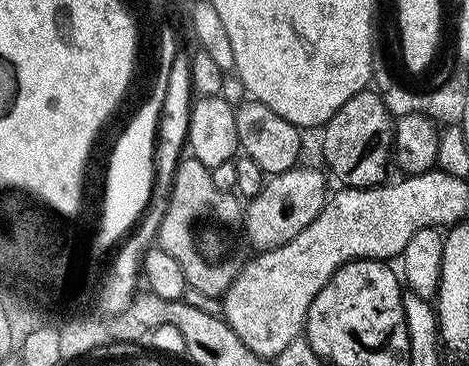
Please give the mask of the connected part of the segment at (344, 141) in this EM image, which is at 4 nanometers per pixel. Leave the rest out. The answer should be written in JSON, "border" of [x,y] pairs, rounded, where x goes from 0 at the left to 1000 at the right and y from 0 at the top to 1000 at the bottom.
{"border":[[[783,240],[778,246],[772,246],[761,257],[759,262],[751,262],[751,273],[742,273],[727,290],[712,314],[706,317],[706,322],[695,331],[695,342],[684,347],[682,366],[687,366],[687,421],[691,429],[695,429],[695,443],[699,451],[704,451],[701,473],[710,478],[714,475],[716,484],[723,486],[727,505],[738,514],[770,514],[774,508],[812,508],[817,500],[825,495],[823,486],[823,462],[834,462],[836,454],[836,391],[840,383],[840,339],[842,325],[836,320],[836,314],[829,309],[829,303],[823,301],[823,290],[817,279],[817,260],[812,254],[802,251],[802,257],[795,257],[795,243]]]}

